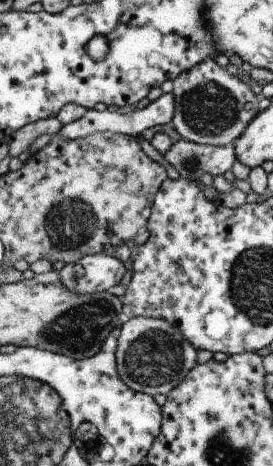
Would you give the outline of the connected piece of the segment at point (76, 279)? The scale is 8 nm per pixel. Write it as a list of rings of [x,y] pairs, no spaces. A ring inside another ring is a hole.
[[[99,253],[67,263],[58,276],[74,294],[97,294],[118,285],[125,273],[124,262],[108,253]]]

